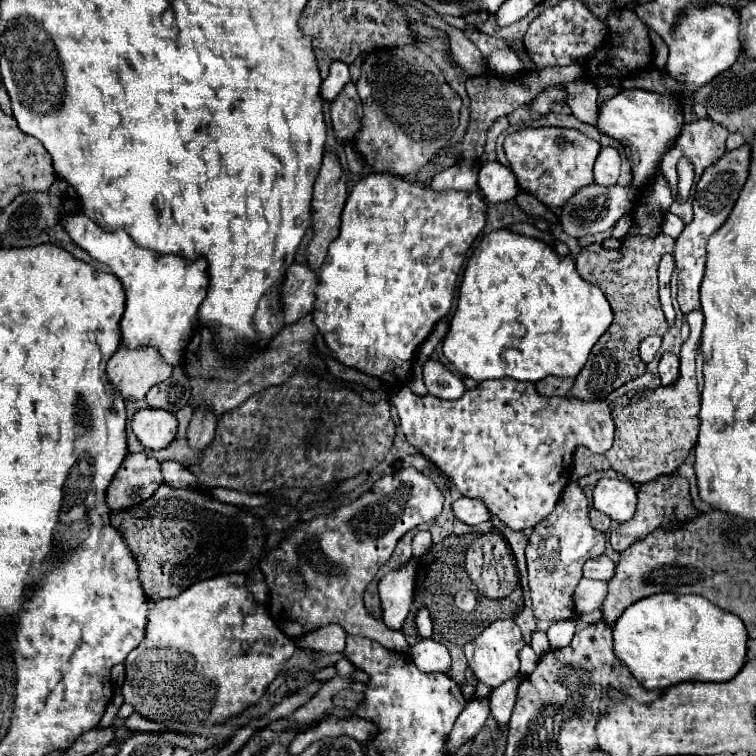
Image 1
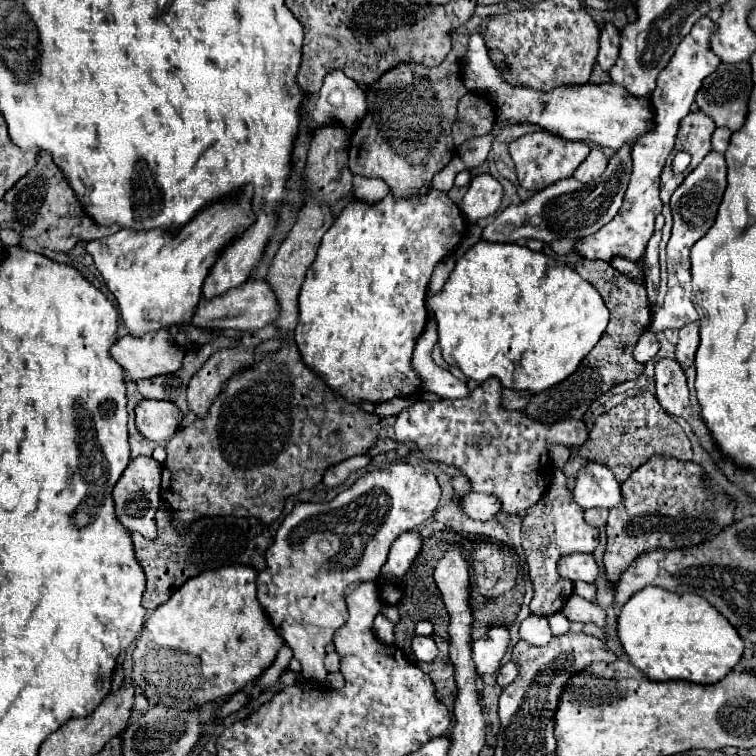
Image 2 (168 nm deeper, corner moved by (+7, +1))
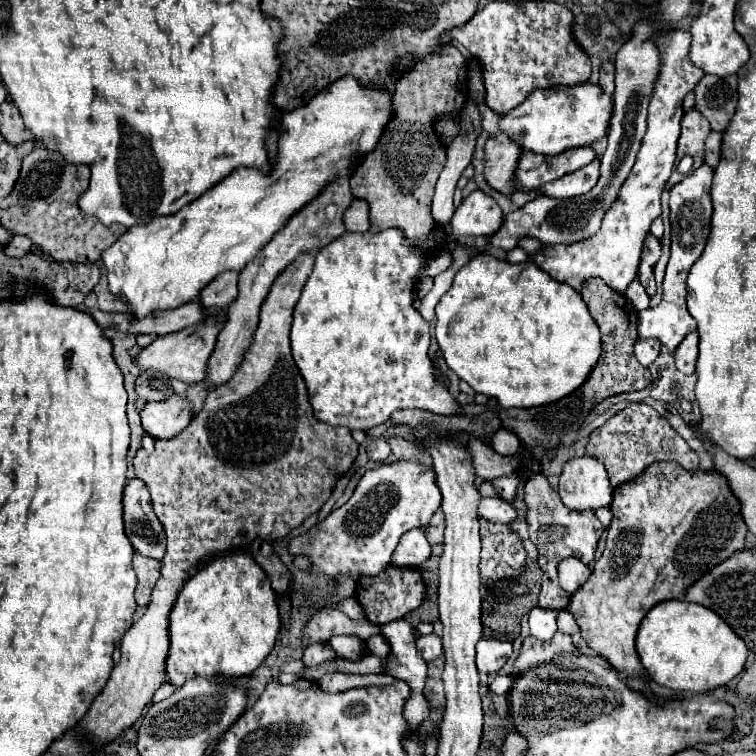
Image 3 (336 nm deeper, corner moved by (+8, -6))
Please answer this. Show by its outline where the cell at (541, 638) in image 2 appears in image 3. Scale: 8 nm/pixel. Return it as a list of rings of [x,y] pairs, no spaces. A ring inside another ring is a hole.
[[[532,609],[530,611],[530,633],[542,641],[552,639],[556,633],[556,617],[560,609]]]

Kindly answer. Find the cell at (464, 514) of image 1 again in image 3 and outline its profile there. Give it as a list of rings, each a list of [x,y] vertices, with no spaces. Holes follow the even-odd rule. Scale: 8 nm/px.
[[[492,497],[492,499],[482,499],[478,513],[492,523],[512,523],[518,519],[518,511],[512,503],[500,499],[500,497]]]

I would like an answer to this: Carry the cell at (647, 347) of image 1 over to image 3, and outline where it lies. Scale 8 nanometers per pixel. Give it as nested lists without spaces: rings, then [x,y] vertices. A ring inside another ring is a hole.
[[[638,339],[636,345],[634,345],[634,353],[636,353],[636,359],[640,361],[640,365],[648,367],[660,355],[660,341],[656,341],[656,339]]]

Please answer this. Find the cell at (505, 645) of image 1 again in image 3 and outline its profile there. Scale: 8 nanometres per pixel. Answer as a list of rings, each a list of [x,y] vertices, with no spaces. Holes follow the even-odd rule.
[[[480,639],[476,645],[476,665],[480,673],[496,673],[512,655],[510,641],[496,641],[496,639]]]

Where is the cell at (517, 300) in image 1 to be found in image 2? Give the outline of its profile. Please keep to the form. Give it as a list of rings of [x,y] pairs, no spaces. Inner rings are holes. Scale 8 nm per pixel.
[[[479,240],[473,248],[469,248],[455,264],[455,270],[451,272],[447,284],[443,286],[443,290],[437,294],[437,296],[431,296],[429,298],[429,308],[435,312],[435,320],[437,320],[437,336],[439,336],[439,346],[443,350],[443,358],[449,366],[457,366],[461,368],[461,372],[467,376],[467,378],[473,378],[477,382],[483,382],[487,380],[489,376],[497,376],[501,380],[503,386],[507,388],[513,388],[513,390],[533,390],[533,392],[541,392],[557,382],[561,382],[563,378],[567,378],[571,372],[575,372],[575,368],[579,366],[579,362],[587,356],[587,352],[599,342],[601,334],[605,332],[607,328],[607,322],[609,322],[609,310],[607,306],[603,304],[599,292],[589,284],[585,282],[575,270],[567,268],[565,264],[559,264],[559,262],[553,262],[553,265],[549,265],[549,256],[545,252],[533,252],[529,250],[527,246],[519,246],[519,244],[505,244],[501,246],[499,242],[485,242],[485,240]]]

